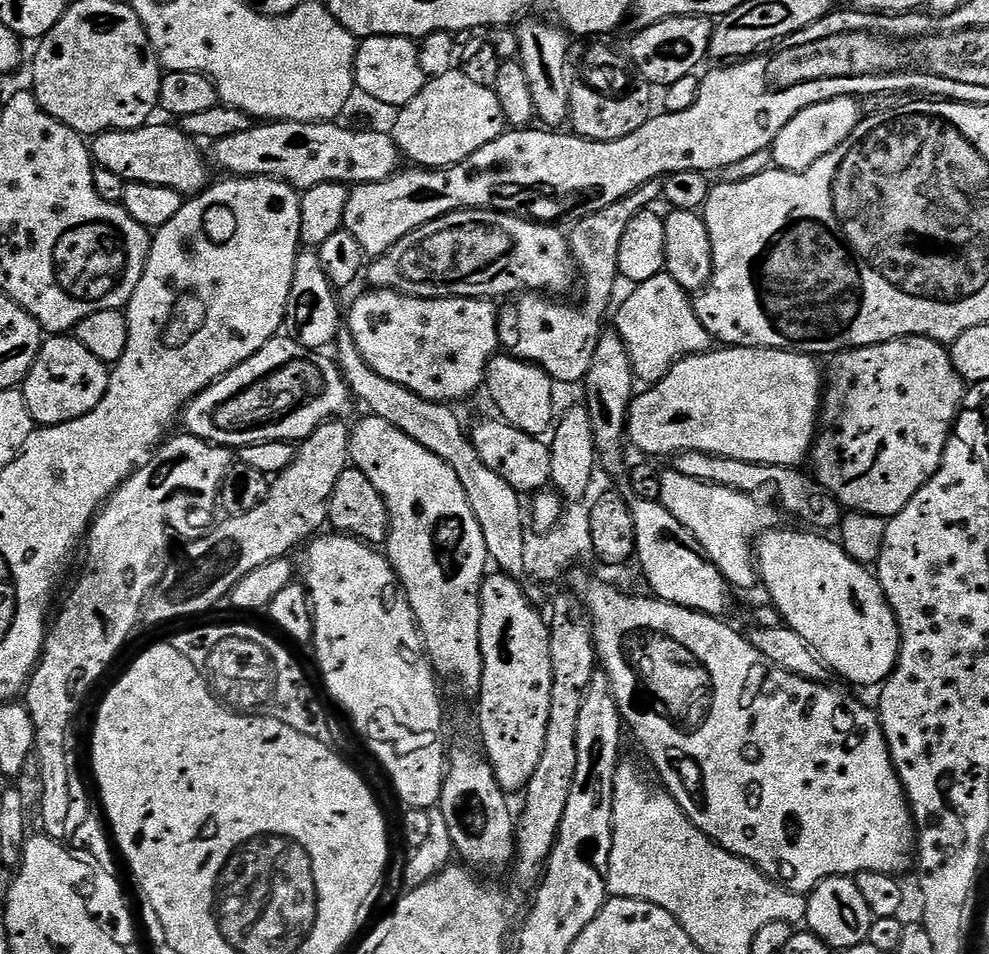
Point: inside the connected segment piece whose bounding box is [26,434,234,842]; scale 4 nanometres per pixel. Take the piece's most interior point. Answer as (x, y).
(178, 488)

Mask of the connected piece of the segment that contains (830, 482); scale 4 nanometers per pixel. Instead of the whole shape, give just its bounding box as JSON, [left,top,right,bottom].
[810,336,965,518]

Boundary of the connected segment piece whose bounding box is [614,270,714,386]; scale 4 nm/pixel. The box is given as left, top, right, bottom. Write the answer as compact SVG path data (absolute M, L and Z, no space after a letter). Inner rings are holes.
M666 270L659 272L658 275L654 275L653 278L647 279L642 284L638 284L635 293L615 311L615 315L616 324L614 324L614 328L623 338L627 352L630 354L633 375L639 381L640 379L644 381L642 383L650 386L664 378L665 374L681 358L707 352L714 344L714 338L697 318L691 297Z

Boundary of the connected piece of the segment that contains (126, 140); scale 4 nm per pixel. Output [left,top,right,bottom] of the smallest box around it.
[90,122,210,198]

